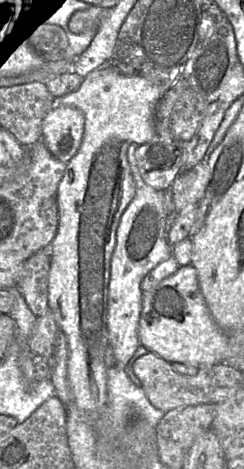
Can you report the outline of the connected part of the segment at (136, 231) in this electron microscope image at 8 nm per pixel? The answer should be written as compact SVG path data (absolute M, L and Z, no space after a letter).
M139 145L128 148L128 162L135 186L135 196L123 212L117 231L116 244L110 263L110 279L108 286L108 333L110 345L118 368L126 368L138 346L141 344L138 336L138 326L142 309L141 282L146 274L159 263L172 256L172 245L168 241L168 230L171 226L170 216L166 210L165 190L158 190L147 185L141 178L137 165L135 149Z

